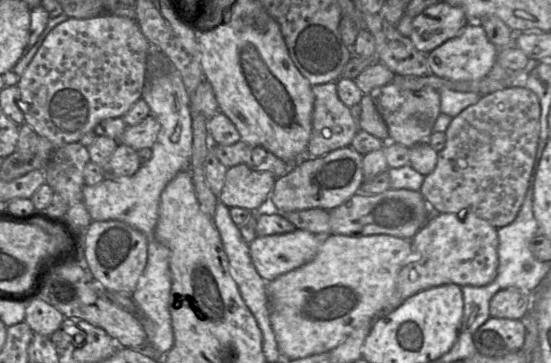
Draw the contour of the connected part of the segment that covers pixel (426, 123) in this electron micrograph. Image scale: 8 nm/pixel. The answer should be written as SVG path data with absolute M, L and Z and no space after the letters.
M390 82L387 85L374 88L369 95L387 125L390 142L399 143L408 148L428 142L428 138L434 132L434 124L441 114L439 92L434 89L405 90Z

